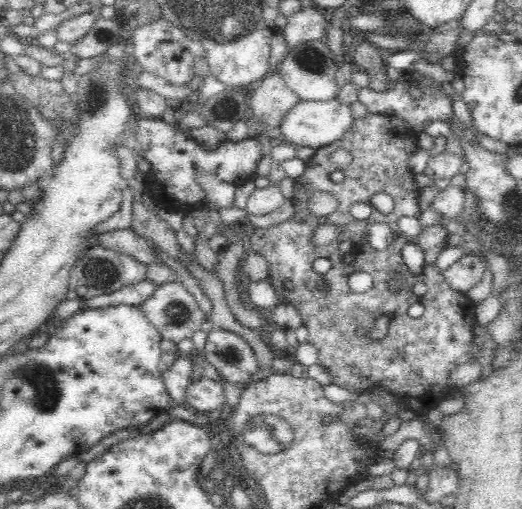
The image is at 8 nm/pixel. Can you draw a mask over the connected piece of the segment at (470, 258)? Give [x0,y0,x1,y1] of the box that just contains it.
[445,253,484,294]

